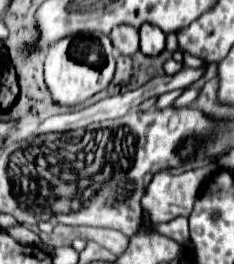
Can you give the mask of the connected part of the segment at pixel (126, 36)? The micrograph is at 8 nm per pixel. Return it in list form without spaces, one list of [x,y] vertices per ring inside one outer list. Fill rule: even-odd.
[[[132,26],[114,28],[110,32],[110,40],[122,56],[132,56],[140,50],[140,36],[138,36],[138,30],[134,30]]]

